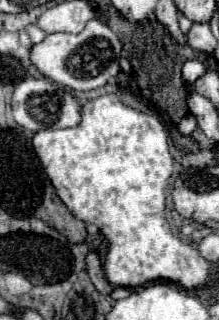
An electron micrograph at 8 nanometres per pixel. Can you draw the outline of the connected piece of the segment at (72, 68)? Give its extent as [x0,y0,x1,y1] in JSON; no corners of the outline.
[31,18,123,90]

